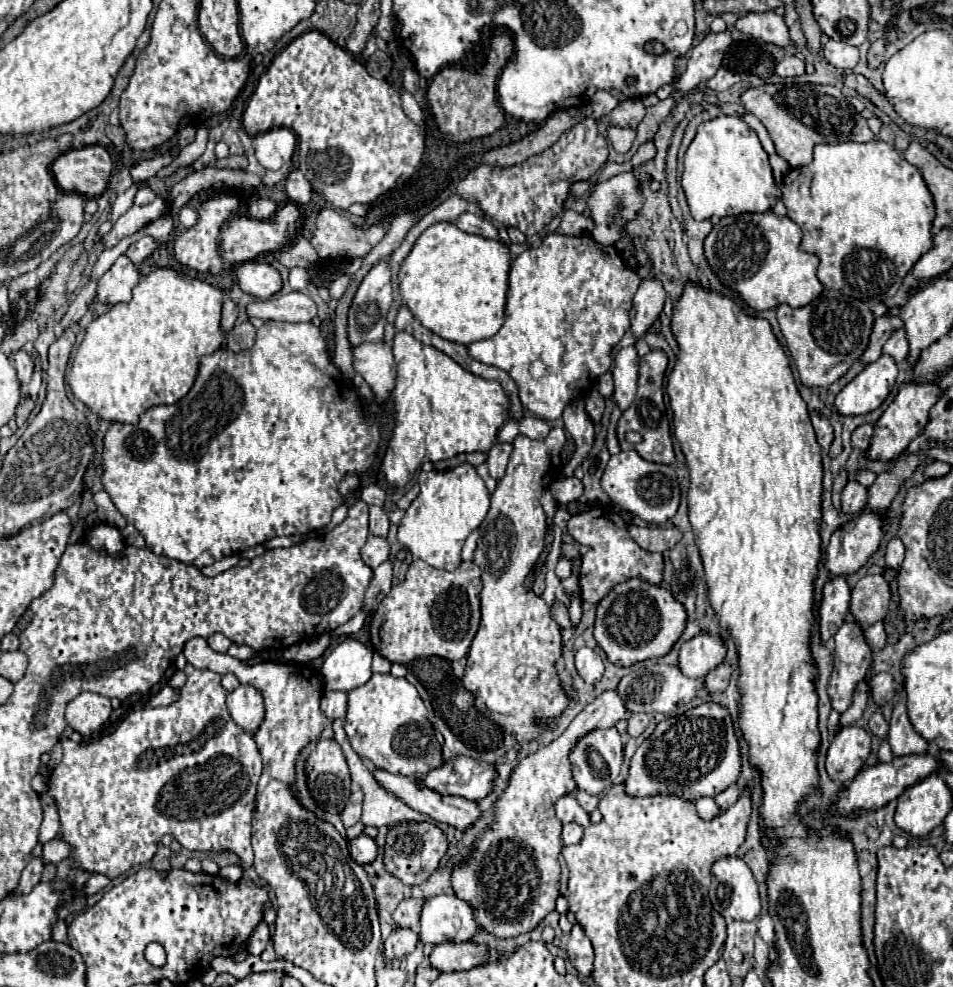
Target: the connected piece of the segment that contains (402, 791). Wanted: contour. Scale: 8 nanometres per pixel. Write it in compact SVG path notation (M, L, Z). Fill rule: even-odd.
M375 769L375 771L373 771L373 777L375 777L375 781L377 781L383 789L395 793L395 795L397 795L403 803L407 803L411 809L415 809L415 811L419 811L419 813L425 813L425 815L429 815L429 817L435 819L435 821L453 825L453 827L457 827L457 829L467 829L467 827L473 825L475 819L479 817L479 809L477 809L477 805L475 805L473 801L467 801L467 799L463 799L463 797L439 795L437 791L433 791L433 789L429 789L429 787L425 787L425 785L419 785L419 779L417 779L417 777L393 775L393 773L387 773L387 771L383 771L383 769Z

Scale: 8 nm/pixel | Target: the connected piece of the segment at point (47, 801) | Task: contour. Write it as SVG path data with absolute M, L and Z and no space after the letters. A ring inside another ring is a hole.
M41 793L41 805L43 805L43 823L41 823L39 841L45 845L47 841L59 835L59 813L57 813L57 803L49 793Z

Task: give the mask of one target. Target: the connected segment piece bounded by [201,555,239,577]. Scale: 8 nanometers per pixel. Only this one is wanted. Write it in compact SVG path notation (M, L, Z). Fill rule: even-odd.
M229 555L229 557L223 557L223 559L219 559L219 561L215 561L215 563L207 565L207 567L203 567L201 571L203 571L203 575L211 577L211 575L219 575L219 573L223 573L223 571L235 567L237 563L239 563L239 555Z

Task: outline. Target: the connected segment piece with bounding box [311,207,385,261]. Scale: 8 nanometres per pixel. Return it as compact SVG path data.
M327 207L317 217L317 229L311 237L311 245L323 261L329 257L357 257L367 255L383 239L383 235L385 231L379 225L361 229L351 225L351 221L335 209Z

